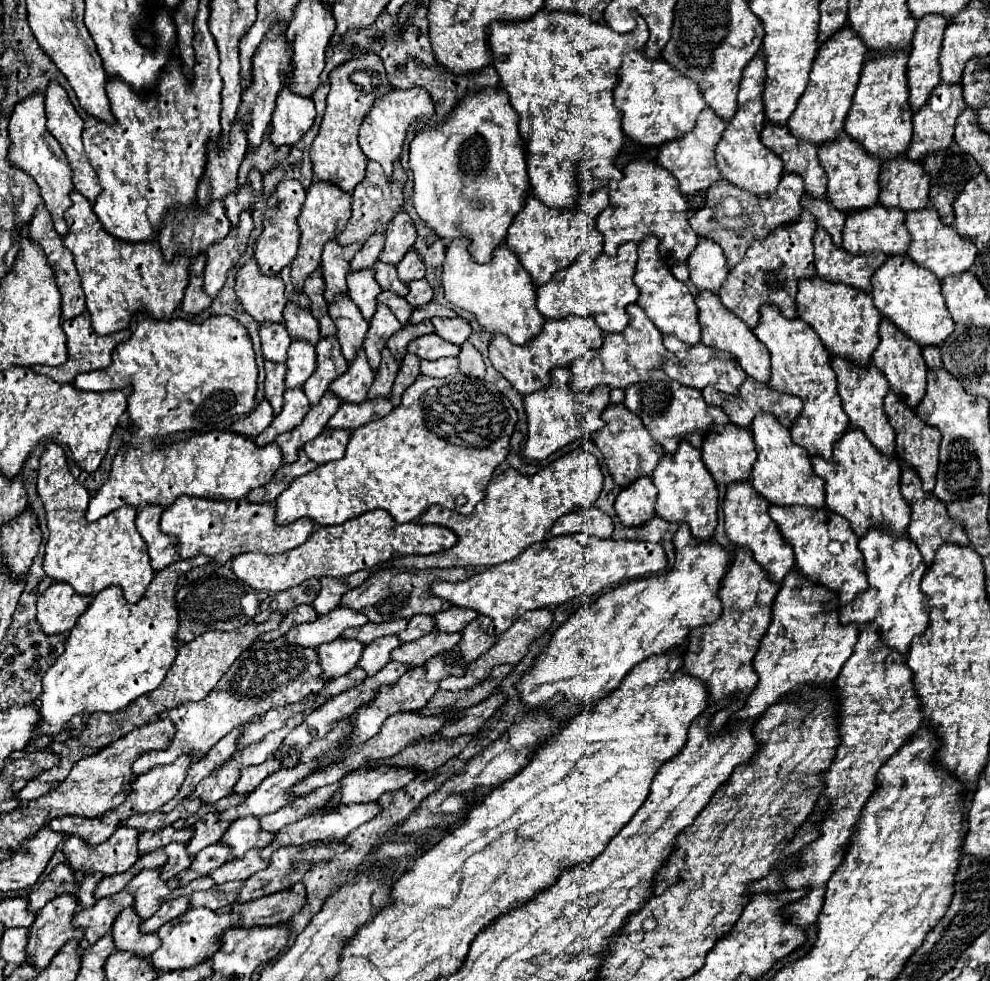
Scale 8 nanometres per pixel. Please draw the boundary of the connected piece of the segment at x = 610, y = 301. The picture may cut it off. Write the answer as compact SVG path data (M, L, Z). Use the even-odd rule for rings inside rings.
M623 243L617 255L601 253L595 261L587 257L579 257L577 263L563 271L555 271L551 281L537 287L537 309L547 319L563 319L567 315L587 315L597 321L603 333L619 333L627 327L629 315L625 307L635 303L639 297L639 289L633 283L633 273L637 265L637 245Z

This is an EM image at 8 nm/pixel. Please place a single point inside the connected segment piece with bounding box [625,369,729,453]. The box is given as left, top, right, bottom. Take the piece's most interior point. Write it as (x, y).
(670, 411)

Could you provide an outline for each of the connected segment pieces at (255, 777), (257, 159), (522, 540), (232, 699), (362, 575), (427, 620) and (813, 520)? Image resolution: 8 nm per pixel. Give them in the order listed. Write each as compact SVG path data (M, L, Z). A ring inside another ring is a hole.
M291 751L291 755L287 755L287 759L279 761L275 757L267 759L267 763L261 763L257 767L245 767L241 771L241 777L239 777L239 783L235 783L235 793L251 793L267 775L279 771L281 767L291 767L295 765L299 759L299 755L295 755L295 751Z
M265 135L263 143L255 151L247 149L247 155L243 159L243 167L239 167L239 183L247 181L247 173L251 171L251 167L257 167L265 175L271 167L275 167L277 163L281 163L289 155L289 149L291 147L275 147L271 143L271 139L267 139L267 135Z
M577 449L577 451L571 451L559 459L555 459L551 465L547 465L545 469L537 471L535 475L521 475L519 471L515 469L505 469L501 471L499 475L495 475L487 487L487 495L485 499L477 505L477 509L471 513L471 515L459 515L455 511L449 511L441 505L431 505L421 517L419 521L421 523L433 523L437 521L439 525L445 525L449 527L457 537L457 545L443 551L443 553L433 553L433 555L407 555L403 559L395 559L391 563L385 563L383 567L387 565L393 565L393 567L405 567L405 569L429 569L429 567L493 567L497 563L505 563L505 561L511 561L515 559L523 549L527 549L529 545L533 543L539 543L539 541L545 541L547 533L551 531L553 523L571 513L571 511L577 511L581 507L589 507L597 501L599 493L603 489L603 473L599 469L599 461L593 453L585 451L585 449Z
M279 637L273 641L257 639L257 649L251 647L239 655L231 669L221 677L221 683L201 701L181 703L175 709L163 711L161 717L175 721L177 733L167 751L149 751L133 763L133 773L141 775L157 765L173 763L181 753L195 751L195 761L199 761L207 751L219 743L231 729L247 723L255 715L265 715L269 709L291 705L303 701L311 693L323 689L323 679L319 679L319 657L313 647L287 647L287 639Z
M357 571L345 579L331 579L331 577L323 577L321 579L321 591L313 603L313 607L317 609L319 615L325 615L329 611L333 611L335 607L339 607L341 597L345 591L359 587L371 571Z
M415 615L409 619L409 625L405 631L401 631L397 637L401 641L415 641L427 633L431 633L435 629L435 619L431 615Z
M769 507L771 519L777 523L781 535L787 539L787 543L795 551L795 567L807 575L809 579L825 585L827 589L837 591L839 605L845 605L853 601L859 593L867 589L867 575L863 575L863 553L859 551L857 535L851 531L851 525L847 519L841 519L841 515L835 515L827 509L807 509L807 507ZM831 541L841 543L841 553L831 555L827 545Z

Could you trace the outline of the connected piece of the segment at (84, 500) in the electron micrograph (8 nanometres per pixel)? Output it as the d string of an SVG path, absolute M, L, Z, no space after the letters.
M47 443L39 459L37 491L47 513L47 547L45 547L45 573L61 583L69 583L77 593L95 597L99 591L119 585L129 603L143 597L155 571L147 553L147 545L135 527L137 509L121 507L115 513L89 523L85 509L89 505L89 491L71 475L65 451L57 443Z

